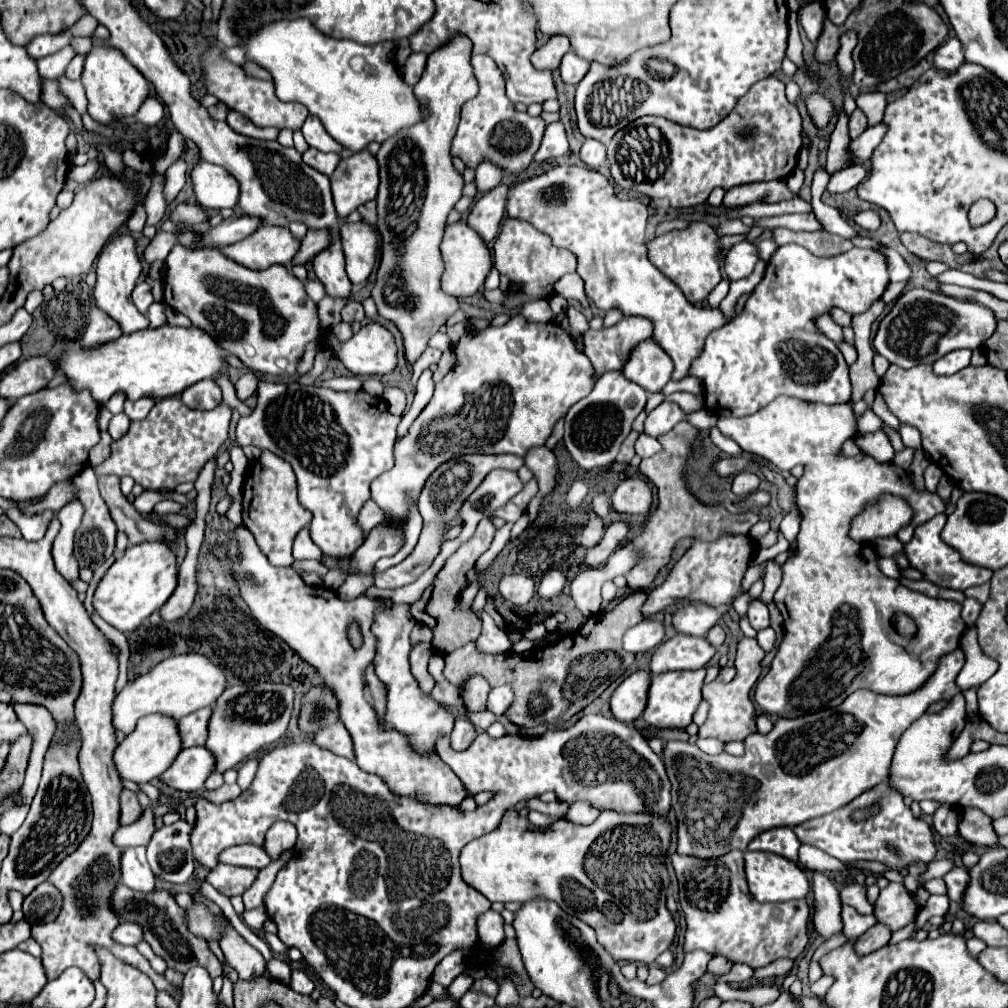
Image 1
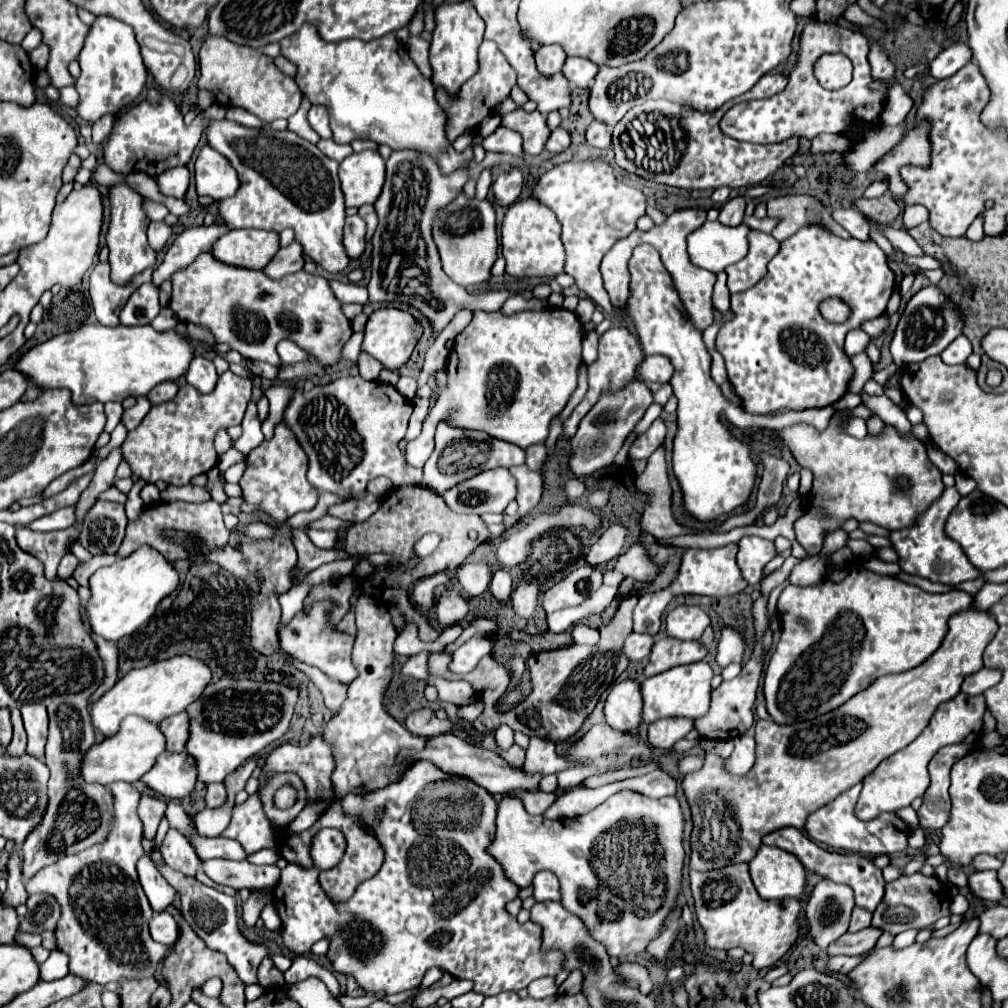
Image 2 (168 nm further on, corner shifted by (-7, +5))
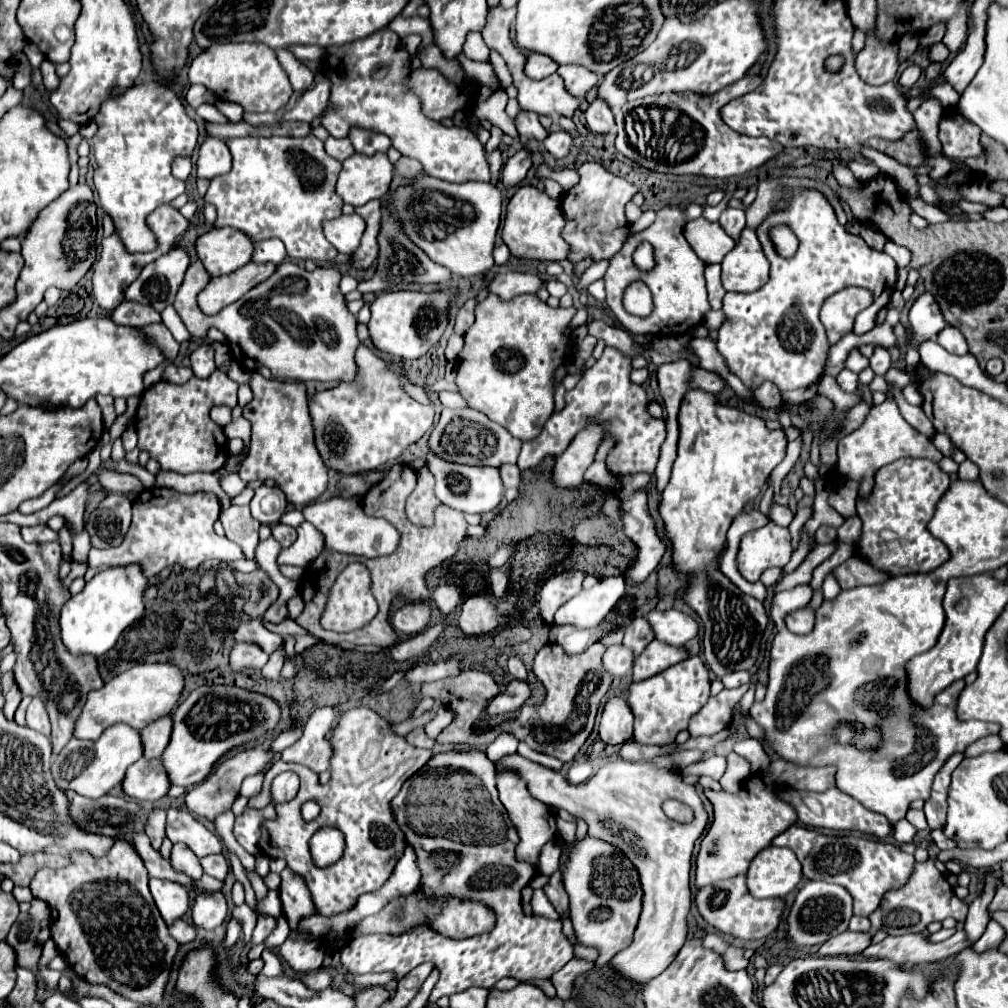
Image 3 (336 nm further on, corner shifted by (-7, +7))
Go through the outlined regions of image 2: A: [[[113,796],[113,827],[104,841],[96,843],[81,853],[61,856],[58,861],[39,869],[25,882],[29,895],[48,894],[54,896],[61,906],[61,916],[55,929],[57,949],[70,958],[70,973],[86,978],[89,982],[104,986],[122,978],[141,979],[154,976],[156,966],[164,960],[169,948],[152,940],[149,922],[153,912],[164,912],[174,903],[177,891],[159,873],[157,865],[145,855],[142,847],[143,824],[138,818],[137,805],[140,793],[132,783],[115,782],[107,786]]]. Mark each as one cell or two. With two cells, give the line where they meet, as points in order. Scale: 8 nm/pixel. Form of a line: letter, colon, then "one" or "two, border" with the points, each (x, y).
A: two, border (144, 855), (136, 862), (136, 873), (139, 884), (153, 911)

